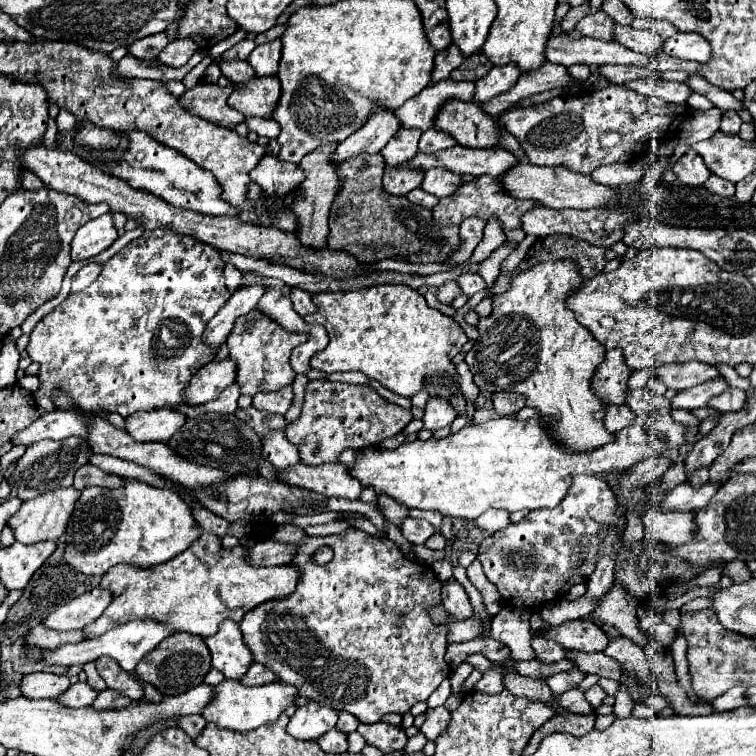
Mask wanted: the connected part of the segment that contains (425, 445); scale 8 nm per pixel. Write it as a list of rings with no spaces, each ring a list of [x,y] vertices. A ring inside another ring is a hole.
[[[648,387],[634,389],[630,393],[630,409],[634,411],[636,419],[630,427],[616,433],[616,441],[608,443],[596,451],[590,453],[570,453],[564,451],[554,439],[548,435],[548,429],[544,427],[544,421],[534,417],[528,421],[516,421],[514,417],[498,417],[482,425],[466,425],[458,433],[452,433],[444,439],[428,439],[428,441],[412,441],[402,443],[396,449],[374,449],[364,447],[358,449],[354,465],[348,467],[348,473],[356,477],[362,483],[362,489],[372,487],[376,495],[388,495],[396,503],[408,507],[408,509],[432,510],[442,513],[444,517],[460,517],[460,519],[476,519],[490,507],[500,507],[506,511],[518,511],[518,509],[544,509],[544,507],[556,507],[570,483],[574,473],[586,473],[586,475],[602,475],[606,471],[624,471],[632,467],[634,463],[652,457],[652,455],[664,455],[664,451],[678,449],[684,445],[686,429],[682,423],[676,423],[668,411],[668,399],[654,395]]]

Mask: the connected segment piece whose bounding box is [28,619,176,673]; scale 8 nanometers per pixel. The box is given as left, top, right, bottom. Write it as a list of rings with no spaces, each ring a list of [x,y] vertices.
[[[146,619],[146,621],[130,621],[130,623],[124,623],[120,627],[114,627],[110,631],[106,631],[104,635],[98,635],[98,637],[92,637],[92,639],[86,639],[82,643],[76,643],[76,645],[62,645],[60,649],[54,649],[54,651],[40,651],[38,647],[28,647],[28,657],[30,659],[44,659],[46,663],[56,663],[56,665],[84,665],[88,661],[96,661],[98,657],[106,655],[106,657],[112,657],[118,661],[118,665],[122,669],[126,669],[128,673],[134,673],[134,667],[138,665],[138,661],[150,653],[162,639],[166,639],[168,635],[174,635],[176,629],[164,625],[164,623],[156,623],[152,619]]]

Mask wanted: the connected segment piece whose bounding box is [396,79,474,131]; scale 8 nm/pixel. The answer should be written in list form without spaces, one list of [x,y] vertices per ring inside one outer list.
[[[444,79],[428,85],[420,95],[396,109],[396,117],[404,123],[404,127],[418,127],[426,131],[434,127],[434,119],[448,99],[474,101],[474,81]]]

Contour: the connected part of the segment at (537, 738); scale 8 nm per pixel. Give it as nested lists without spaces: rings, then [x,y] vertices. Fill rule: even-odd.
[[[558,713],[554,715],[552,719],[548,719],[540,729],[534,731],[528,747],[524,749],[524,755],[532,755],[540,741],[550,735],[550,733],[558,733],[558,731],[564,731],[564,733],[570,733],[570,735],[584,735],[588,733],[590,729],[594,729],[594,719],[596,719],[596,713],[590,713],[590,715],[574,715],[574,713]]]

